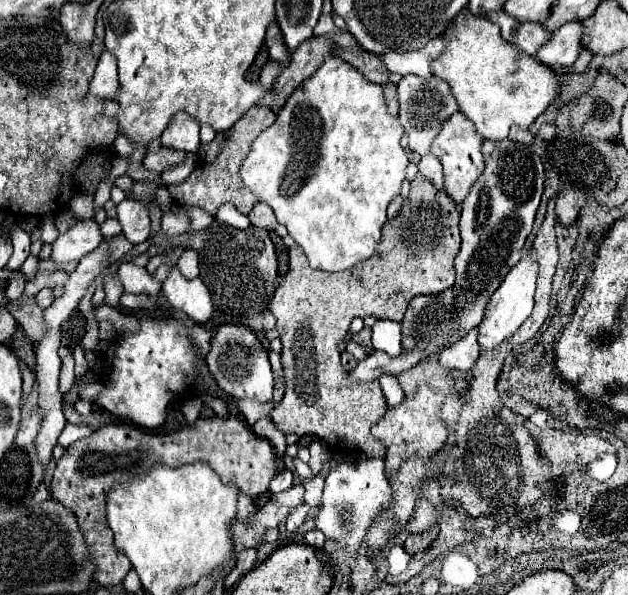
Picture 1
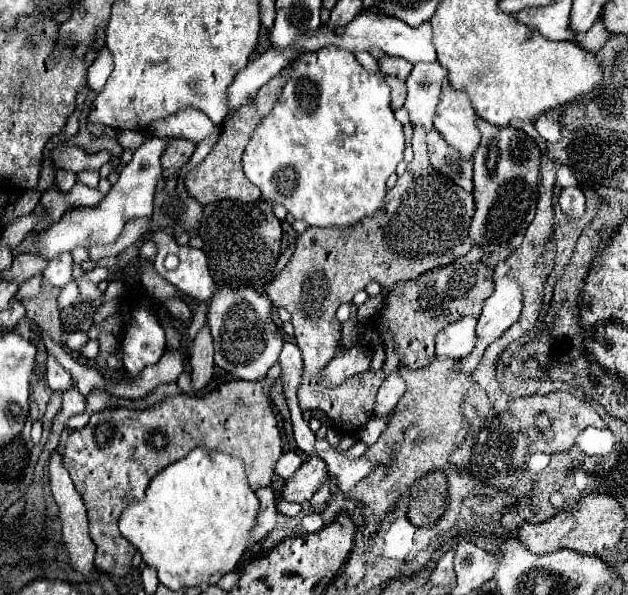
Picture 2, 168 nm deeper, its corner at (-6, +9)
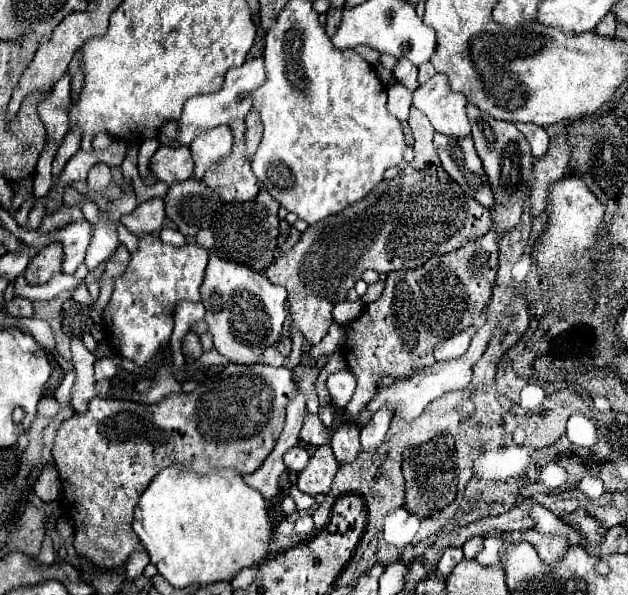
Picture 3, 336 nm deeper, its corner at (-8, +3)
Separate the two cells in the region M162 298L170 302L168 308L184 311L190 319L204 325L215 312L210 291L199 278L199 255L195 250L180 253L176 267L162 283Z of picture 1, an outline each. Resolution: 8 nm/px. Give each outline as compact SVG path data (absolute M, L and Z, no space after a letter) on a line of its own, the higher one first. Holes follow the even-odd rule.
M185 249L180 253L176 267L186 280L199 277L199 255L195 250Z
M172 267L168 278L162 283L162 298L170 302L168 308L184 311L190 319L204 325L215 312L210 291L205 282L196 277L186 280L178 267Z

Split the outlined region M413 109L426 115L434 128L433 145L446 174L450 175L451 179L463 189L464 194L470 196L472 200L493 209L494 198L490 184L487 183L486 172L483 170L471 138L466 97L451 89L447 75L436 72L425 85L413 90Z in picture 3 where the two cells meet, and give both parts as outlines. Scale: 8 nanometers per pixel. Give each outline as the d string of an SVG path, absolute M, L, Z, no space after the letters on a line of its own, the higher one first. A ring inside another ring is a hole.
M436 72L425 85L413 90L413 109L428 117L435 133L460 140L471 136L471 123L467 116L467 99L451 89L447 75Z
M435 133L433 145L442 168L463 189L464 194L482 206L493 209L494 198L490 184L487 183L486 172L476 154L471 136L460 140Z

